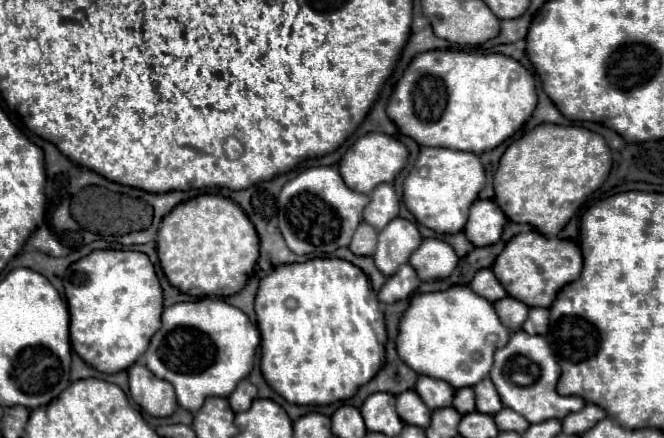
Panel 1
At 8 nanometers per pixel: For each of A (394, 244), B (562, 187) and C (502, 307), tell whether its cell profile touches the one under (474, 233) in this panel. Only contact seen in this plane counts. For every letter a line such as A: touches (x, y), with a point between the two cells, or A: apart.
A: apart
B: touches (500, 208)
C: apart

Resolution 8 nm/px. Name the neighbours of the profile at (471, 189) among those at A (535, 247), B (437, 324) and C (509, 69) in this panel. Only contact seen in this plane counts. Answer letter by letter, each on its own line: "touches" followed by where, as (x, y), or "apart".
A: apart
B: apart
C: touches (451, 149)

